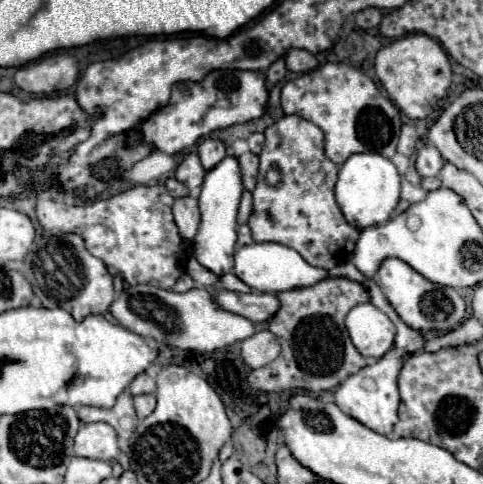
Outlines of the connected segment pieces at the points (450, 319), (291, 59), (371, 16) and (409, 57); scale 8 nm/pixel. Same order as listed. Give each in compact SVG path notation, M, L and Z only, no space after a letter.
M399 258L383 260L383 264L377 270L377 282L381 284L381 290L385 292L387 300L391 302L395 312L401 316L401 320L415 330L447 332L463 322L463 316L465 316L463 298L453 288L429 282L425 276L415 272L409 264L405 264Z
M291 48L285 52L285 66L289 72L309 72L317 66L317 58L301 48Z
M365 8L355 14L355 20L357 20L357 26L361 26L363 30L369 30L369 28L377 28L381 24L383 14L379 8Z
M409 34L383 46L375 56L375 74L387 94L405 116L425 118L447 94L451 84L451 64L443 46L425 34Z

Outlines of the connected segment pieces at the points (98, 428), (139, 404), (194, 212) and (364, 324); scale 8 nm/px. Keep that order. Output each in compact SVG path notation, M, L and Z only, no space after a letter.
M105 422L83 424L75 436L75 456L111 462L119 454L117 434Z
M139 394L139 396L133 398L133 402L135 402L135 410L137 410L139 420L149 416L155 408L155 396L153 394Z
M193 196L177 198L173 204L173 216L175 224L185 240L193 240L197 226L199 226L199 206Z
M369 302L351 308L345 326L355 348L365 358L381 358L393 346L395 324Z

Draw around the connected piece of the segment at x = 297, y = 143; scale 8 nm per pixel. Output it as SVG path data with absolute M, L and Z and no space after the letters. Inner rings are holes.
M283 116L273 126L265 130L265 144L261 150L261 164L257 186L253 190L253 214L249 216L249 228L255 242L279 242L289 248L295 248L309 264L331 270L337 264L349 262L359 238L359 228L347 224L343 218L335 196L333 186L337 180L337 166L325 156L325 138L321 128L313 122L299 116Z

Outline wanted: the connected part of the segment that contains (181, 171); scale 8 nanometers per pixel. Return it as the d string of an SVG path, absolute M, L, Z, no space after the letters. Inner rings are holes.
M195 152L185 154L181 164L175 170L175 178L181 180L189 190L201 186L203 176L205 176L205 168L203 168L203 164L201 164L201 160L199 160L199 156Z

